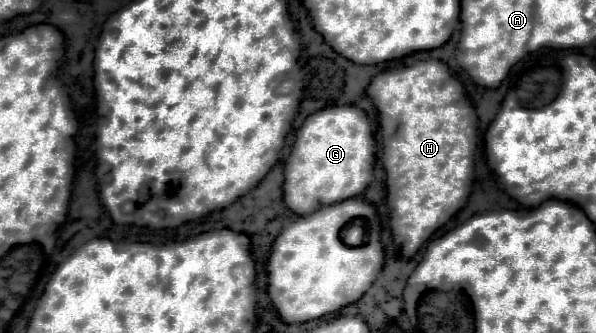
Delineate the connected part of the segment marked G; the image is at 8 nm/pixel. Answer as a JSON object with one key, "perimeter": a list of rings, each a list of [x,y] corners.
{"perimeter":[[[330,106],[314,112],[306,118],[302,128],[296,134],[296,142],[292,154],[286,162],[286,180],[284,180],[284,202],[296,214],[310,214],[310,210],[318,210],[318,206],[330,206],[334,202],[342,202],[346,198],[354,198],[362,194],[372,182],[376,162],[376,138],[372,134],[370,118],[358,106]]]}

